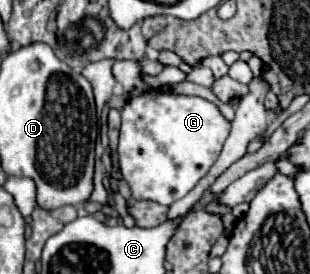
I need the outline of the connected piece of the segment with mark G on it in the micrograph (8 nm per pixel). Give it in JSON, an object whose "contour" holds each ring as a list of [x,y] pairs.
{"contour":[[[146,91],[142,95],[134,95],[126,101],[120,127],[118,141],[118,165],[124,181],[130,185],[130,193],[134,201],[156,201],[160,205],[172,205],[180,197],[188,195],[196,181],[208,173],[208,169],[216,163],[222,145],[230,133],[230,121],[224,119],[220,109],[200,97],[176,95],[172,91]]]}

